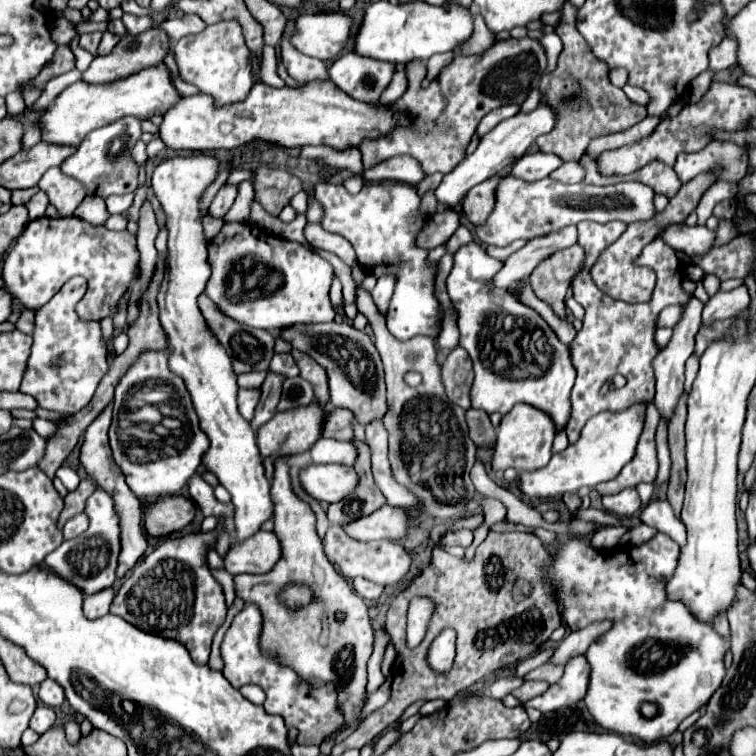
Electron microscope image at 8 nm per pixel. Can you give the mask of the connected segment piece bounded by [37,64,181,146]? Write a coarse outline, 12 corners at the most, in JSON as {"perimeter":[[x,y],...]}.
{"perimeter":[[165,64],[109,84],[67,86],[37,122],[79,146],[123,116],[165,114],[181,96]]}

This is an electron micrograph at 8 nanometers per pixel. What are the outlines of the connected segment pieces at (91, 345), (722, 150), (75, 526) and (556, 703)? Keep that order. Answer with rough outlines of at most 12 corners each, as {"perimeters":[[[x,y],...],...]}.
{"perimeters":[[[71,278],[35,312],[19,392],[51,412],[89,404],[107,372]],[[711,142],[679,154],[675,172],[685,184],[713,172],[739,182],[747,174],[747,150]],[[85,512],[75,514],[63,528],[65,540],[77,538],[89,526]],[[569,660],[559,682],[525,706],[542,714],[573,707],[585,698],[589,662]]]}

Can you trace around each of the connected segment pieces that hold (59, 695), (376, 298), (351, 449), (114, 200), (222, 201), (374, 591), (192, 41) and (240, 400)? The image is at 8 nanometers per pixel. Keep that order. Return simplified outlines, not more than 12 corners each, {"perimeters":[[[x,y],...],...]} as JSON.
{"perimeters":[[[55,680],[41,682],[39,698],[51,708],[65,700],[63,688]],[[381,276],[371,296],[385,316],[395,280]],[[319,438],[311,456],[315,464],[353,466],[351,442]],[[107,196],[107,212],[123,214],[133,202],[129,196]],[[223,184],[209,214],[223,218],[235,202],[239,184]],[[365,578],[353,580],[353,590],[365,600],[377,600],[381,586]],[[237,20],[173,46],[181,80],[217,106],[253,86]],[[239,388],[239,414],[253,418],[261,388]]]}

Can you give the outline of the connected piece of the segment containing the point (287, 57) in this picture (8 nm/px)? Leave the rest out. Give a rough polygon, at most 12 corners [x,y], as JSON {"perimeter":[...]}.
{"perimeter":[[293,20],[287,22],[281,60],[287,74],[299,84],[329,80],[327,64],[297,52],[289,38]]}

